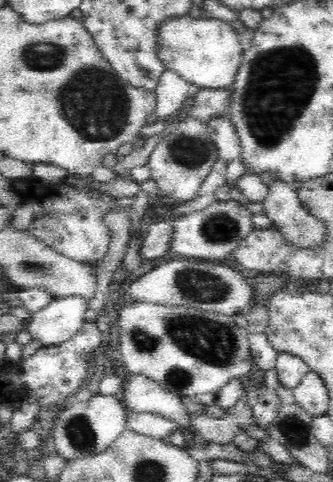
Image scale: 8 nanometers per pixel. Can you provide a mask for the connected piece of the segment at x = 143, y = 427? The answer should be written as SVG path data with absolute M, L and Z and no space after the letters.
M126 410L126 426L144 436L162 440L180 429L179 423L153 412Z

